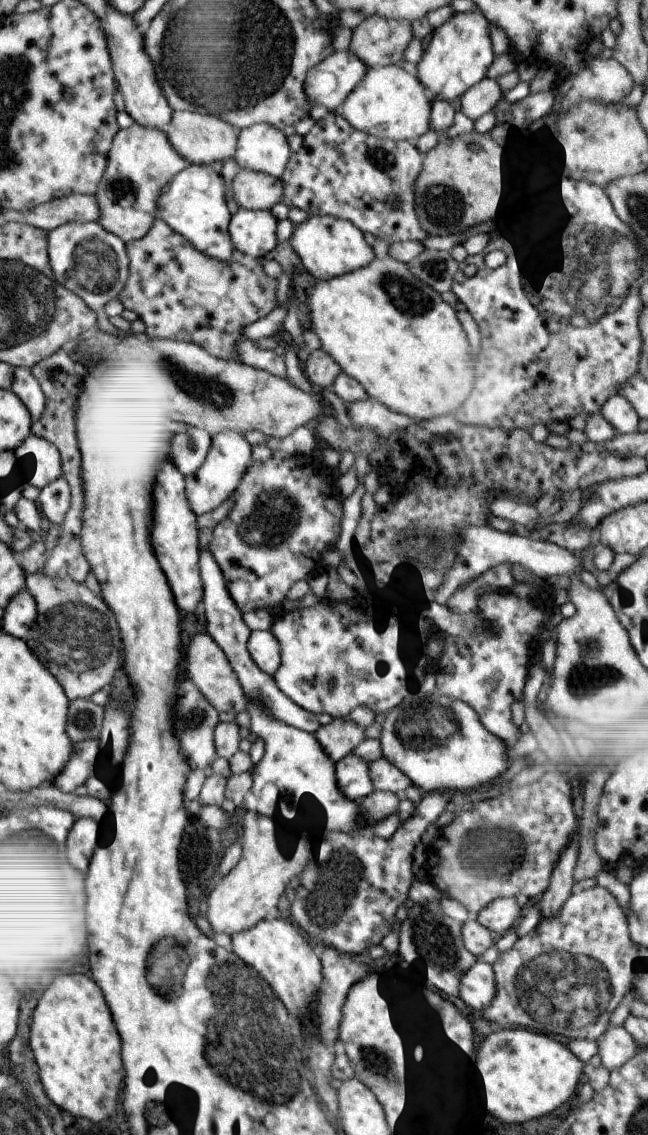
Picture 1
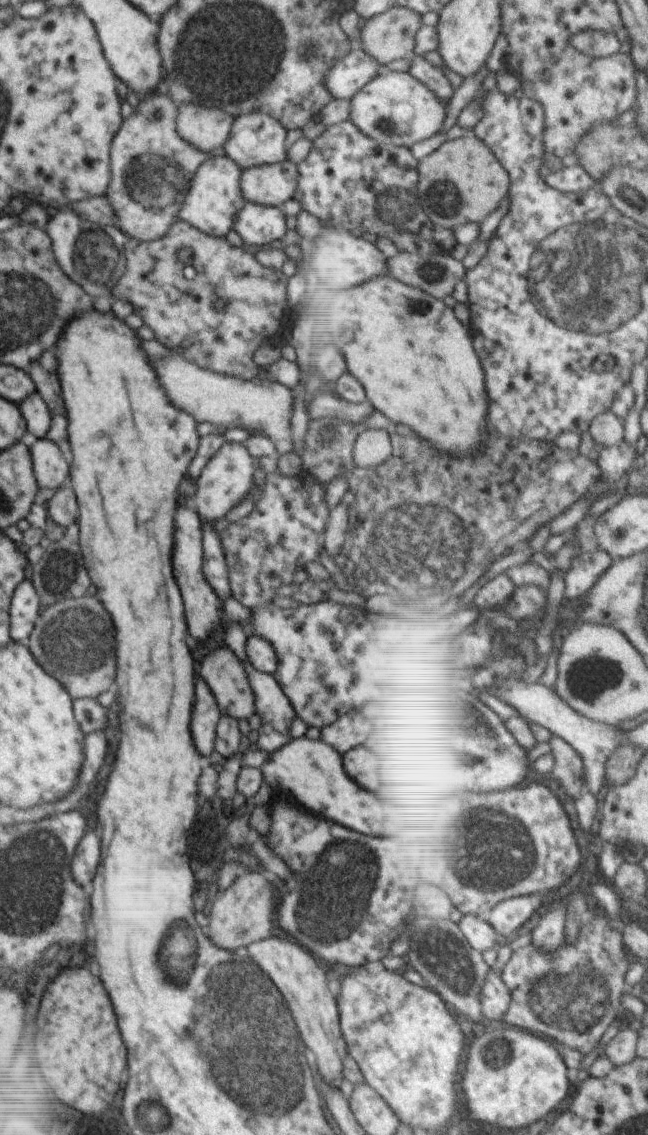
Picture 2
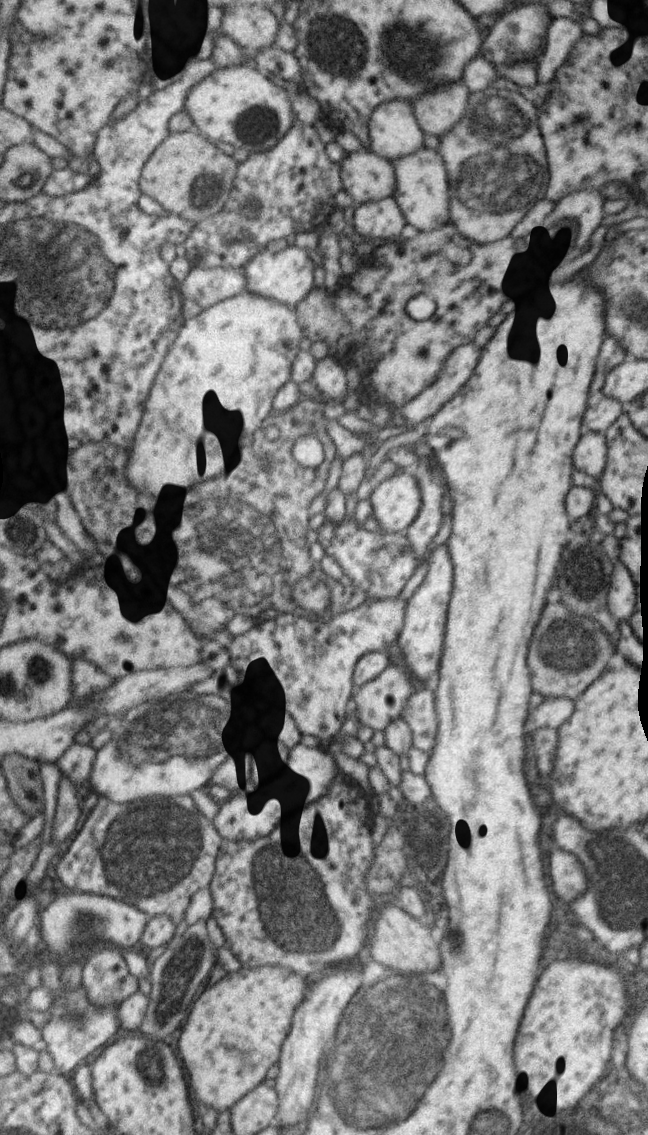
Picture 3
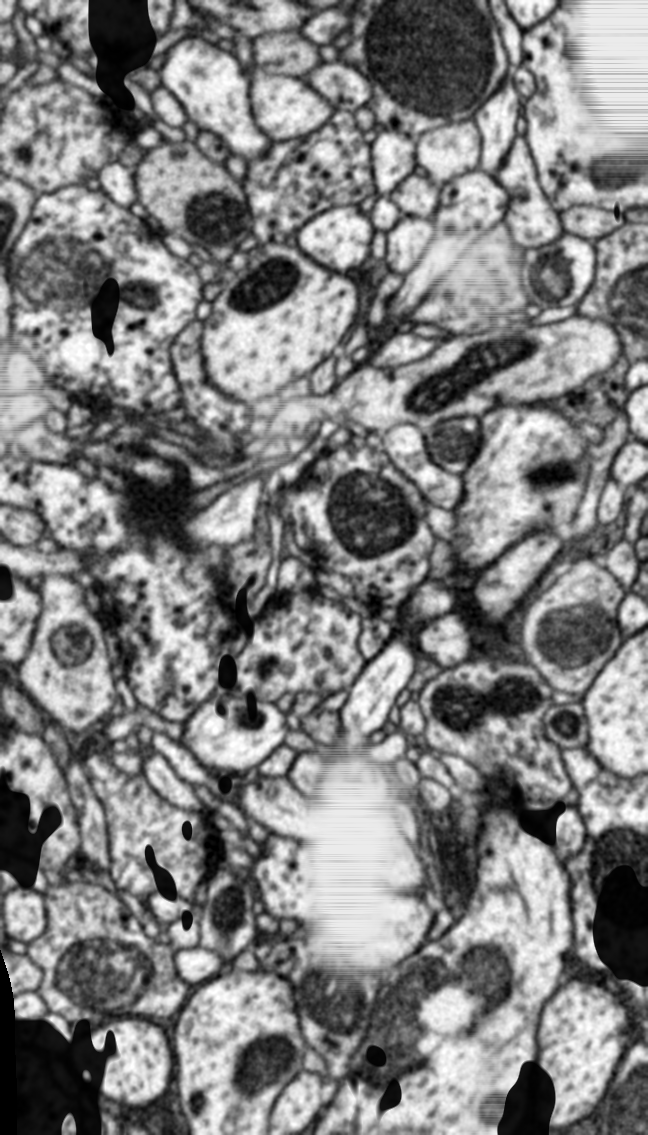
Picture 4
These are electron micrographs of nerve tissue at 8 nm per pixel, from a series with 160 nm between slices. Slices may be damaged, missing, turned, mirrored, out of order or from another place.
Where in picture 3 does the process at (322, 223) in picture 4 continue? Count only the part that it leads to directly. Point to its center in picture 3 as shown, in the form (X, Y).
(288, 276)

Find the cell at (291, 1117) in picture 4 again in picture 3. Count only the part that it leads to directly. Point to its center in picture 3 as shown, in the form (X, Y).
(256, 1110)

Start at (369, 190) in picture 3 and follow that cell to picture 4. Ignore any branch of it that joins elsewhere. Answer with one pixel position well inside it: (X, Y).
(417, 197)

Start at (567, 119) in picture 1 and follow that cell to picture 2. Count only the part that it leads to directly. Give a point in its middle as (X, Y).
(606, 146)

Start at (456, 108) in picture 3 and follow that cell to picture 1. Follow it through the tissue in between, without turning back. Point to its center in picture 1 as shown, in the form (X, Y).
(202, 139)

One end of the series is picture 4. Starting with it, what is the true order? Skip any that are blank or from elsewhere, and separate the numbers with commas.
4, 1, 2, 3

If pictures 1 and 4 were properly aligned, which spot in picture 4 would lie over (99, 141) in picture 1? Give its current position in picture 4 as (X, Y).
(539, 150)

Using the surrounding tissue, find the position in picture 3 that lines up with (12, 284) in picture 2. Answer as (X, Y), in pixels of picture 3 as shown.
(642, 277)

